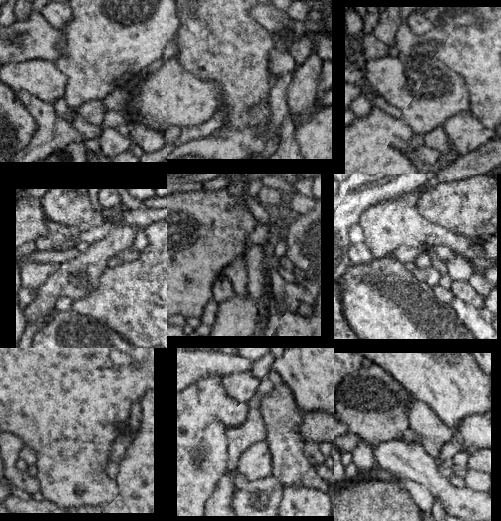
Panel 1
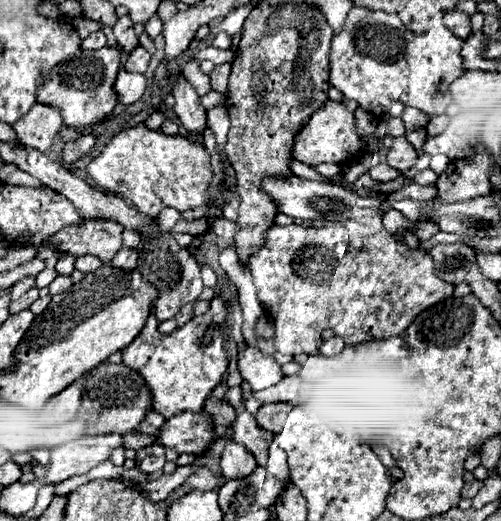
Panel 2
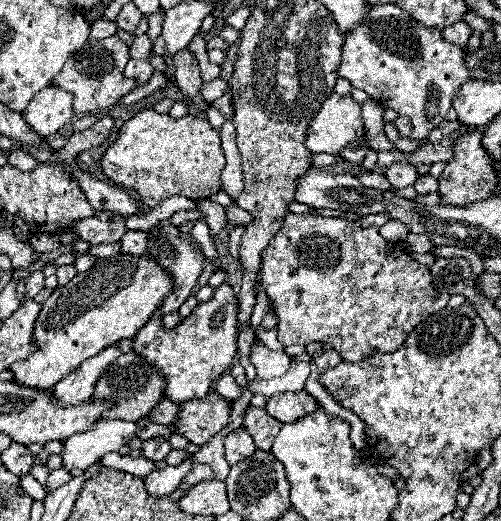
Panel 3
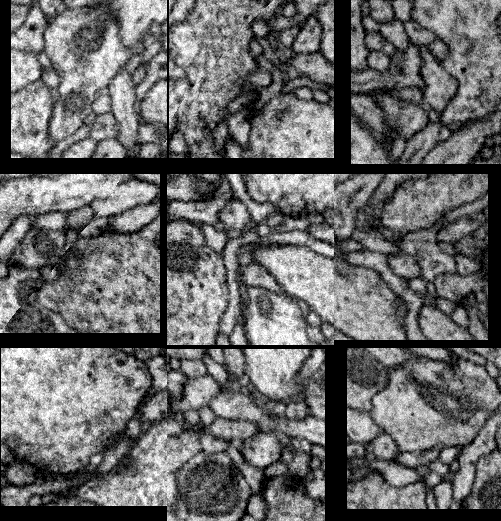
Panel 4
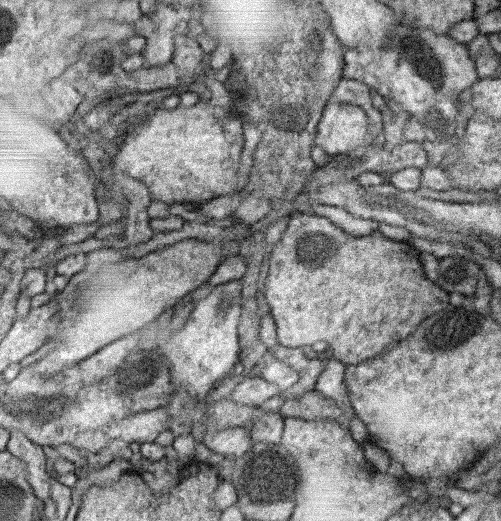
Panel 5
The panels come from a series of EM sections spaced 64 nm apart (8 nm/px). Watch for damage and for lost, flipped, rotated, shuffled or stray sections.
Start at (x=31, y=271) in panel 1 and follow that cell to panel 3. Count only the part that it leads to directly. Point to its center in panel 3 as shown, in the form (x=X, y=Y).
(x=491, y=283)

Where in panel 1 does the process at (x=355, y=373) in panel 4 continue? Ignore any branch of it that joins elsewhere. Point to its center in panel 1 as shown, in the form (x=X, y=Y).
(x=369, y=402)

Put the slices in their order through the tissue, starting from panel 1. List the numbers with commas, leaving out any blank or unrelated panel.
1, 2, 3, 5, 4

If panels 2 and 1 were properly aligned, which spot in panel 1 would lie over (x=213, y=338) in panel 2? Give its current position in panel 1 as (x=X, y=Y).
(x=275, y=303)

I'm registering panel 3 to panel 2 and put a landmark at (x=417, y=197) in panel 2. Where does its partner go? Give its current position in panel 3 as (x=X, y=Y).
(x=412, y=209)

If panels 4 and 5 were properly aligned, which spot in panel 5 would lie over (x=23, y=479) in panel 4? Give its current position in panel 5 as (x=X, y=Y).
(x=469, y=484)

